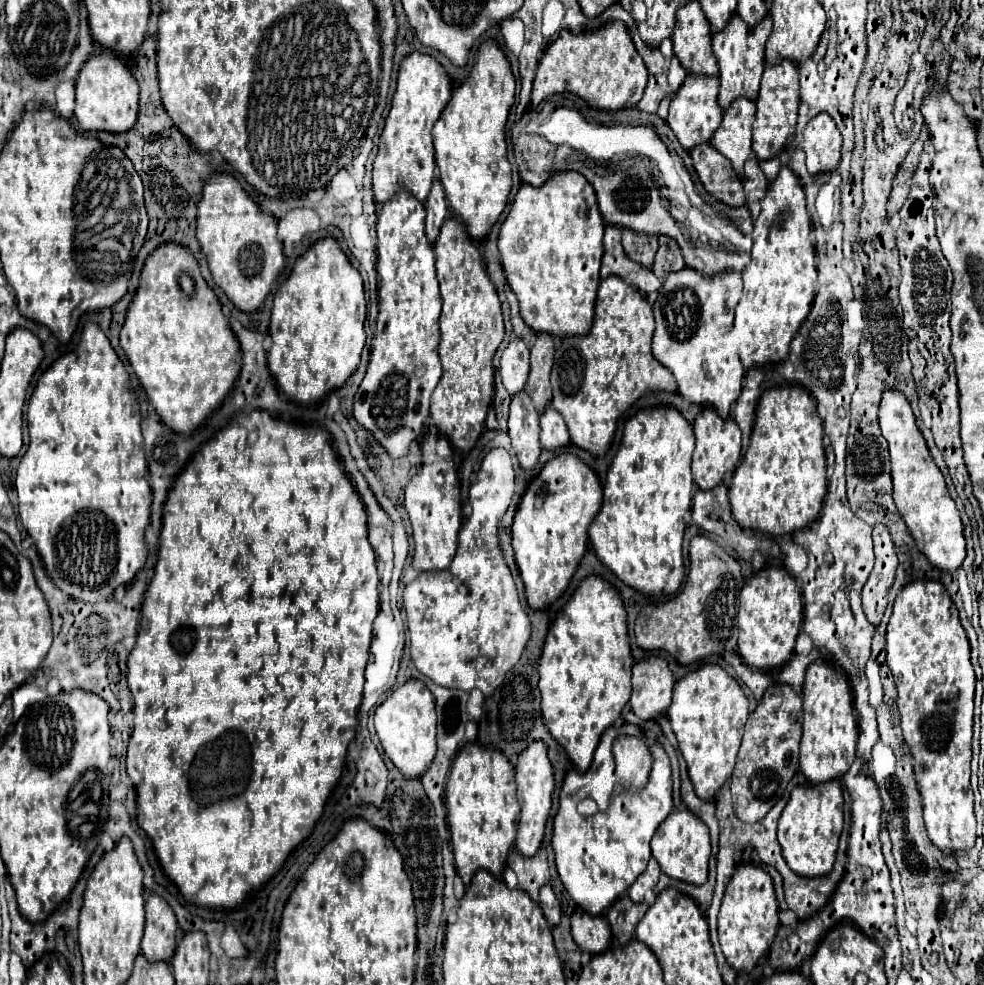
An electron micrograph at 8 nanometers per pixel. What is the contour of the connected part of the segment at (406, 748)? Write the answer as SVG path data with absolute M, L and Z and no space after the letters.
M410 678L392 690L374 712L376 734L386 756L406 778L418 778L430 766L436 754L436 700L422 680Z

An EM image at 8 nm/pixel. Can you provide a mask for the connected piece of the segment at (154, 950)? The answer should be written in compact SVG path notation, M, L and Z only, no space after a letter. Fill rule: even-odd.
M156 892L146 896L146 928L142 936L142 954L148 962L170 960L176 948L176 916L168 902Z

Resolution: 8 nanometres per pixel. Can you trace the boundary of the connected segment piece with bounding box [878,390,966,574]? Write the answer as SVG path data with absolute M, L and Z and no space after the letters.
M886 390L880 402L878 420L882 436L890 446L890 464L892 464L892 482L894 482L894 502L906 522L910 536L914 538L918 550L928 558L930 566L940 572L956 572L966 558L966 542L962 536L962 522L956 510L954 500L946 490L942 472L934 464L924 436L920 434L912 408L902 392Z

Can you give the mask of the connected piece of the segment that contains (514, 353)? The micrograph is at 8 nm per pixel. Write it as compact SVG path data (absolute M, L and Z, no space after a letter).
M512 338L510 344L504 348L500 358L500 376L502 384L510 394L516 394L524 388L528 370L530 370L530 350L522 338Z

